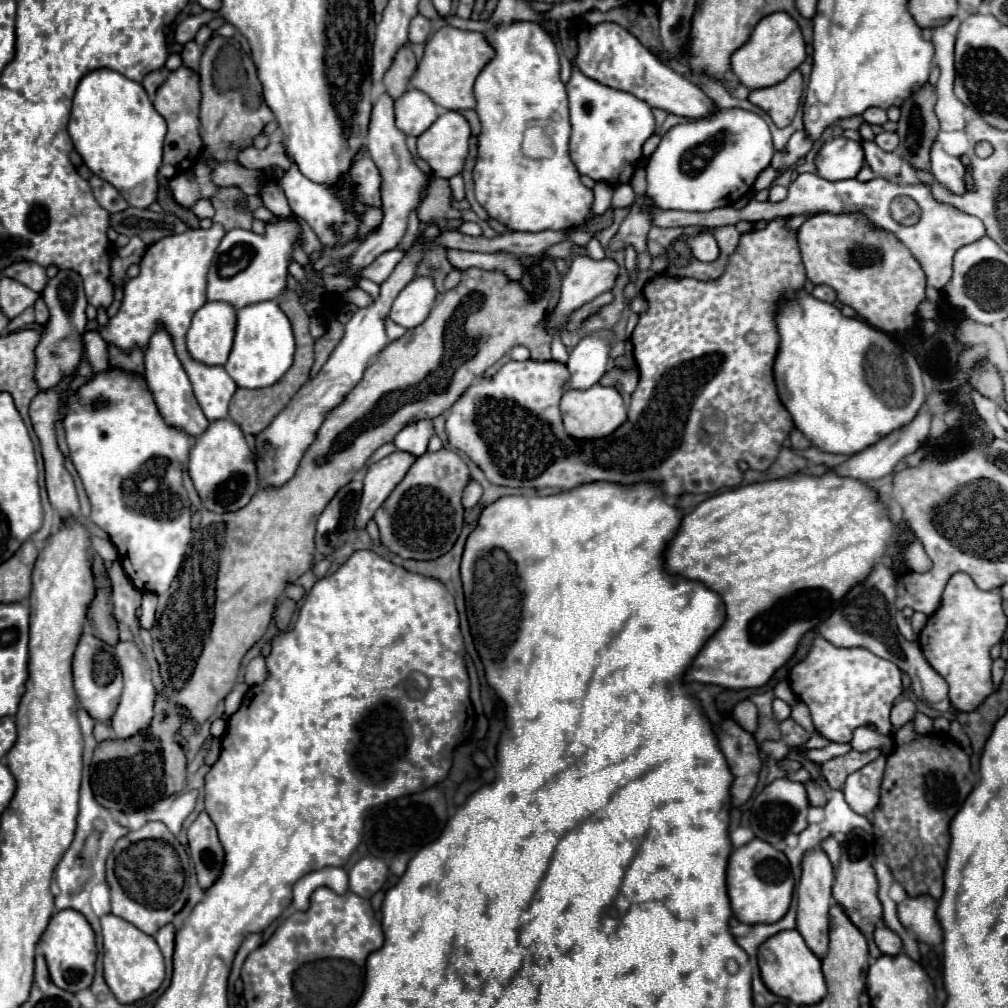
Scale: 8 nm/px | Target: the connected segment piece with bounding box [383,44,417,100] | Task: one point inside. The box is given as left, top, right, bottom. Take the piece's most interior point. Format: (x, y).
(396, 81)

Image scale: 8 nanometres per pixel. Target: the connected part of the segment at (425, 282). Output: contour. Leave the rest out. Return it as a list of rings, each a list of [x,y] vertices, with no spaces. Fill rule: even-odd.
[[[431,276],[413,278],[395,298],[389,318],[403,328],[415,328],[425,322],[437,304],[437,288]]]

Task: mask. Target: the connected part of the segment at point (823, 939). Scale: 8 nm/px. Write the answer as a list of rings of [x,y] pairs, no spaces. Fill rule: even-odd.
[[[811,850],[803,858],[803,874],[797,888],[797,930],[817,958],[825,958],[829,944],[829,908],[831,908],[833,866],[823,850]]]

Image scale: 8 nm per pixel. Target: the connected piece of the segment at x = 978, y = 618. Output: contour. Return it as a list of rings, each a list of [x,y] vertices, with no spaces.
[[[953,574],[943,592],[941,608],[927,620],[919,634],[921,650],[927,662],[947,680],[951,708],[957,712],[975,710],[991,692],[991,646],[1001,642],[1007,628],[1007,616],[1001,608],[1001,594],[979,590],[967,574]]]

